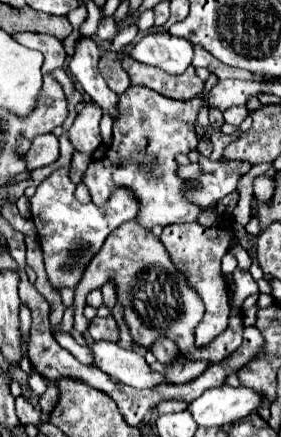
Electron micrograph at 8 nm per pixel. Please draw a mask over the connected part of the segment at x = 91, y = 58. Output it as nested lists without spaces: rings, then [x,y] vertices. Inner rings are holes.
[[[79,36],[75,42],[75,54],[69,64],[69,72],[79,82],[83,92],[87,92],[95,104],[105,108],[113,118],[117,116],[117,94],[107,86],[107,82],[101,78],[97,64],[99,64],[99,48],[93,42],[91,36]]]

